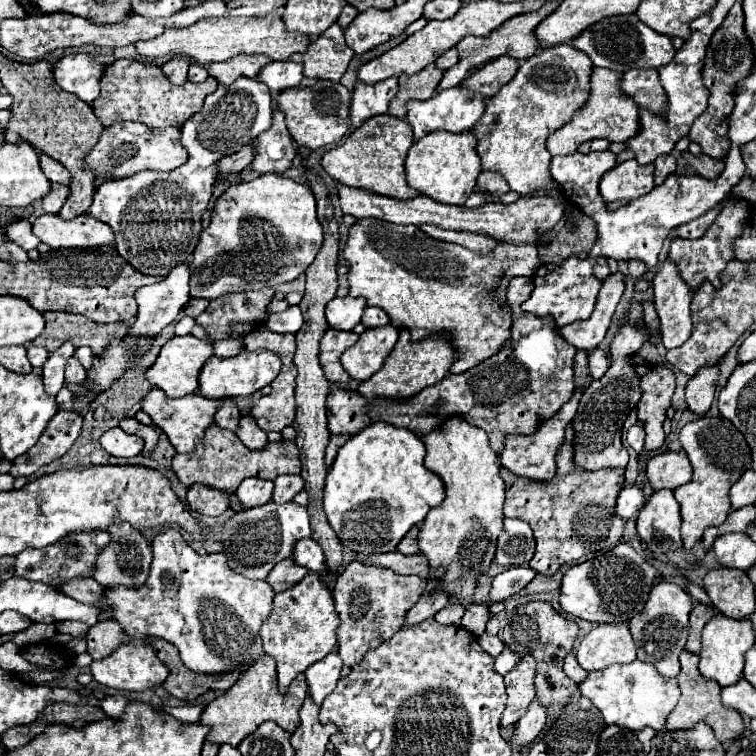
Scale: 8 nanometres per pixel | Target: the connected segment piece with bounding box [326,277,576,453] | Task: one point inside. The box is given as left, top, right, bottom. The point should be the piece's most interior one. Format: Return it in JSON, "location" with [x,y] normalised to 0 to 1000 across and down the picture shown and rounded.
{"location":[701,521]}

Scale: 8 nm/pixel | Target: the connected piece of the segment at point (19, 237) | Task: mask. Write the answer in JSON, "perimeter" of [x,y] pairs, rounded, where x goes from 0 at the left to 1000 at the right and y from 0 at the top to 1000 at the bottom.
{"perimeter":[[[24,290],[24,292],[16,292],[11,300],[8,300],[8,313],[13,319],[19,319],[21,324],[26,324],[32,332],[40,332],[40,329],[48,329],[50,327],[50,313],[42,308],[42,298],[40,292],[34,290]]]}

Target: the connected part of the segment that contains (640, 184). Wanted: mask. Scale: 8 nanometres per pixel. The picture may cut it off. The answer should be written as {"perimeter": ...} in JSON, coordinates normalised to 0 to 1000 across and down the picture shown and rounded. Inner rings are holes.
{"perimeter":[[[841,210],[820,216],[815,224],[799,229],[794,255],[802,266],[841,263],[860,255],[865,247],[865,216],[847,218]]]}

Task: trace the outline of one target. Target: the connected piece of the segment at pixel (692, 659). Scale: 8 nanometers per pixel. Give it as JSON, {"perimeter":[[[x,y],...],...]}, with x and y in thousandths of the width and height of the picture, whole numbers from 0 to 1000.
{"perimeter":[[[902,861],[899,864],[899,890],[897,890],[897,906],[899,906],[899,925],[897,925],[897,933],[892,935],[892,940],[884,946],[884,954],[881,954],[881,964],[907,964],[907,962],[915,962],[918,956],[937,956],[947,975],[960,983],[960,980],[971,980],[974,975],[981,972],[981,948],[976,940],[968,940],[963,935],[955,933],[952,927],[952,906],[950,901],[942,901],[942,898],[931,898],[923,888],[923,866],[921,864],[913,864],[913,861]]]}

